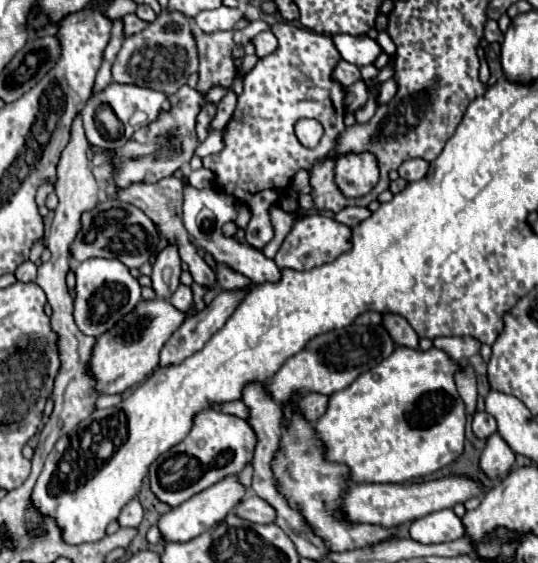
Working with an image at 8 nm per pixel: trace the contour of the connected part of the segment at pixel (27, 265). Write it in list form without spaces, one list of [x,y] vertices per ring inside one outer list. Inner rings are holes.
[[[25,261],[23,265],[17,267],[15,277],[17,277],[17,281],[21,281],[21,283],[33,283],[35,277],[37,277],[37,267],[35,267],[31,261]]]

